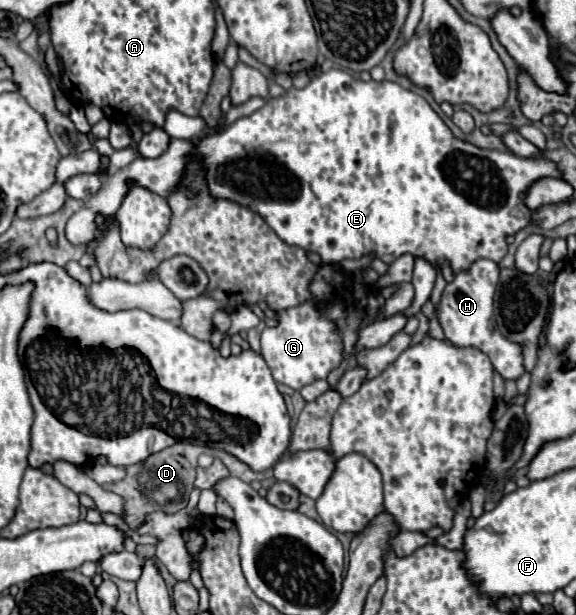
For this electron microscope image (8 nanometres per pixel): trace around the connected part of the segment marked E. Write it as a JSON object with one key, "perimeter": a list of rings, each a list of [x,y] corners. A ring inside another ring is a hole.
{"perimeter":[[[330,69],[326,73],[320,73],[316,75],[304,89],[288,89],[286,95],[282,97],[276,97],[276,99],[268,99],[264,103],[262,109],[254,111],[252,115],[248,117],[242,117],[238,121],[234,121],[232,125],[228,125],[222,133],[212,133],[212,135],[206,135],[204,139],[200,141],[182,141],[182,139],[170,139],[170,145],[168,149],[156,157],[156,159],[144,159],[144,157],[138,157],[134,159],[126,169],[116,169],[108,175],[108,179],[104,181],[104,187],[78,211],[70,217],[70,221],[66,224],[66,238],[72,245],[82,245],[86,247],[90,241],[96,241],[98,237],[104,235],[104,231],[100,231],[98,223],[96,223],[96,217],[102,215],[106,219],[106,225],[112,227],[114,225],[114,217],[116,217],[116,211],[120,209],[120,205],[124,203],[124,197],[128,195],[132,183],[144,187],[144,189],[150,189],[152,193],[158,193],[162,197],[166,197],[168,193],[174,191],[176,183],[180,181],[180,175],[184,171],[184,165],[186,165],[186,155],[196,151],[198,155],[204,157],[204,165],[208,169],[206,173],[206,179],[208,179],[208,185],[210,185],[210,191],[214,197],[222,197],[222,199],[230,199],[230,201],[236,201],[240,205],[246,205],[248,209],[256,211],[258,215],[262,215],[262,219],[274,229],[274,233],[286,241],[288,245],[298,245],[306,251],[312,251],[312,253],[318,253],[322,257],[322,263],[330,263],[330,265],[338,265],[340,261],[344,259],[360,259],[364,255],[376,255],[378,259],[382,259],[384,263],[392,263],[394,259],[398,259],[400,255],[404,253],[410,253],[414,257],[424,257],[426,261],[430,263],[442,263],[442,261],[450,261],[452,263],[452,269],[454,273],[456,271],[462,271],[462,269],[468,269],[476,259],[492,259],[496,263],[500,263],[506,255],[506,237],[508,235],[514,235],[516,231],[520,231],[522,227],[526,227],[530,223],[530,209],[524,207],[522,199],[526,195],[526,189],[540,177],[560,177],[556,165],[552,161],[546,161],[544,157],[536,157],[536,159],[524,159],[524,157],[518,157],[514,153],[504,153],[504,151],[490,151],[490,149],[480,149],[472,143],[466,143],[466,141],[460,141],[452,135],[452,131],[446,127],[446,123],[438,117],[438,113],[428,105],[428,101],[418,95],[418,93],[412,93],[408,89],[402,89],[398,83],[390,83],[390,81],[360,81],[360,79],[354,79],[350,73],[346,73],[344,69]]]}

